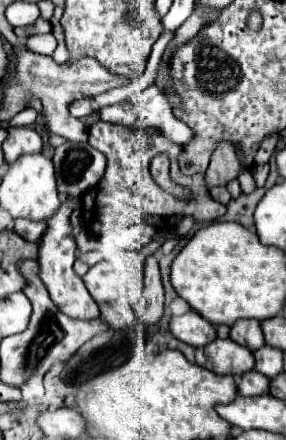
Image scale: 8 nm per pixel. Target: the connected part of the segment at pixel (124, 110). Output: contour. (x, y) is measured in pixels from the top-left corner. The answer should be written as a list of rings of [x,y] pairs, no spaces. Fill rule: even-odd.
[[[149,85],[143,93],[137,93],[133,99],[121,101],[117,105],[101,107],[99,115],[103,121],[111,121],[111,123],[123,123],[137,129],[153,127],[165,131],[165,135],[179,145],[187,145],[195,139],[193,129],[187,127],[183,121],[175,119],[167,97],[155,85]],[[149,93],[153,95],[157,93],[157,97],[149,97]]]

